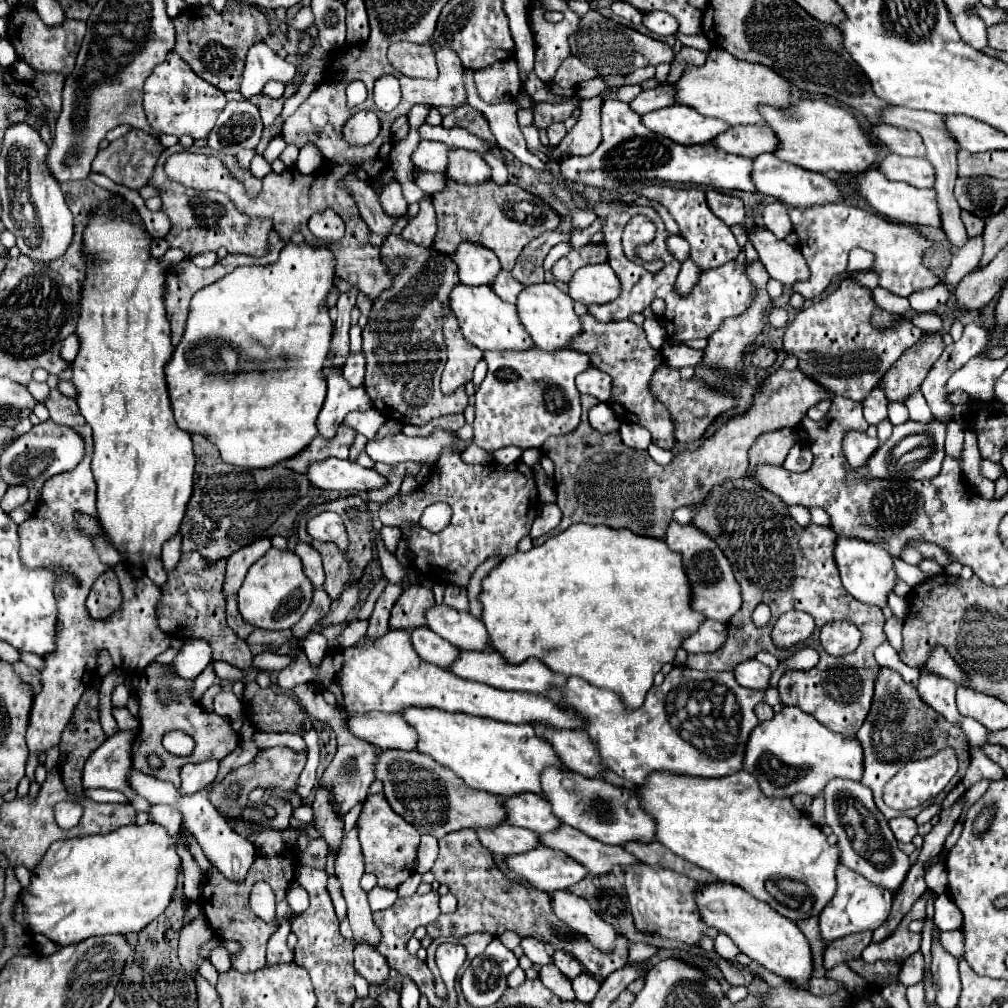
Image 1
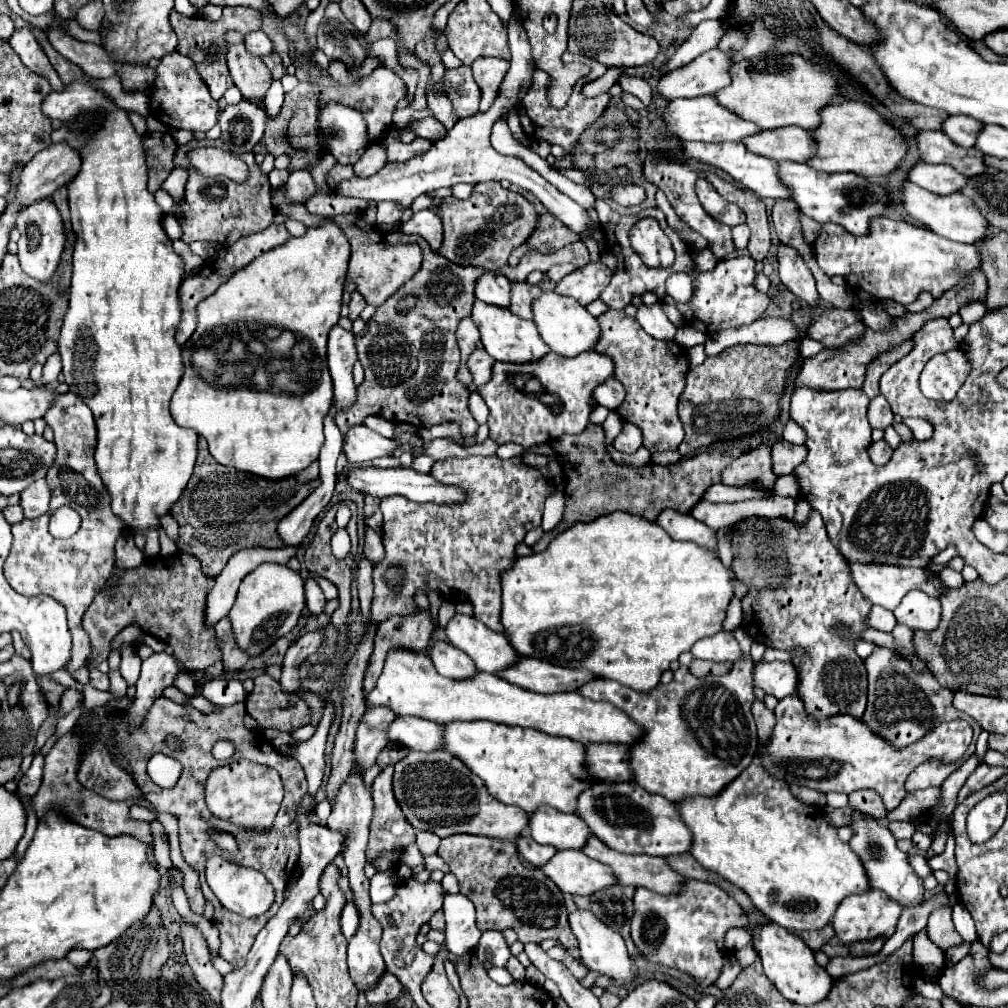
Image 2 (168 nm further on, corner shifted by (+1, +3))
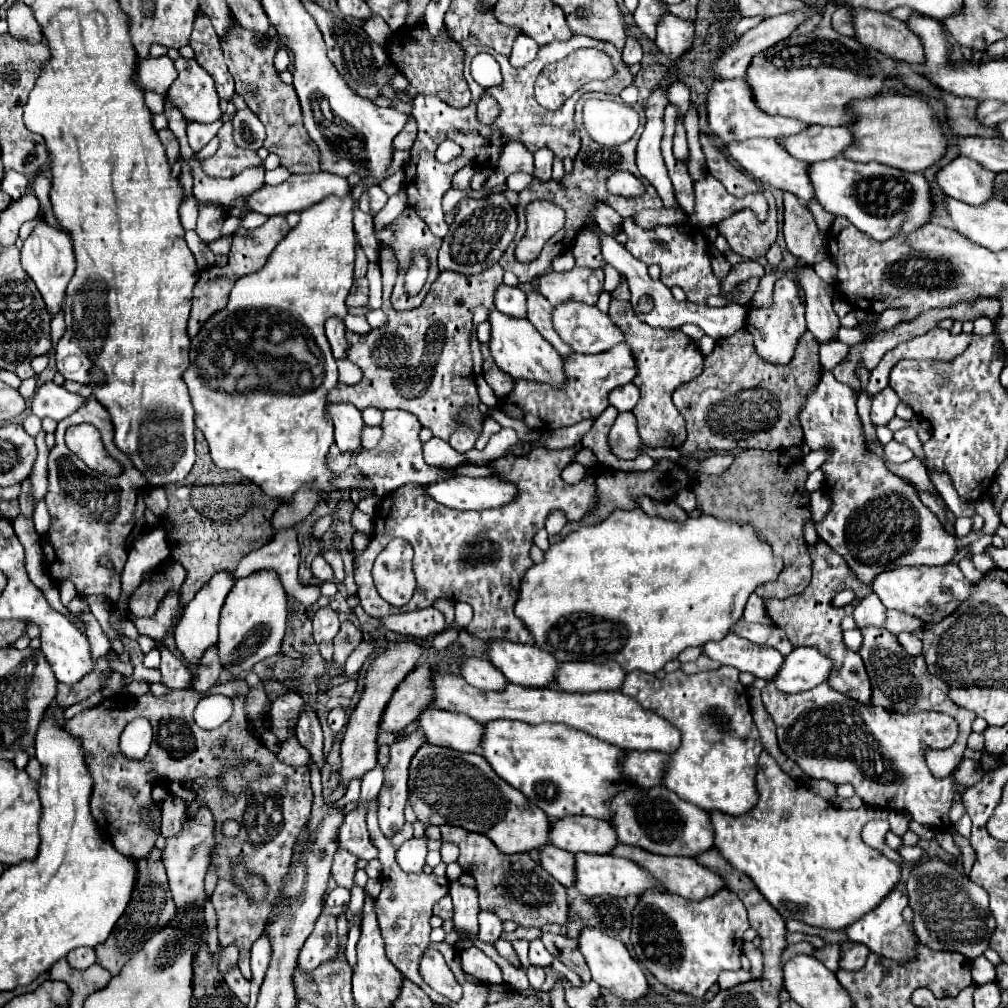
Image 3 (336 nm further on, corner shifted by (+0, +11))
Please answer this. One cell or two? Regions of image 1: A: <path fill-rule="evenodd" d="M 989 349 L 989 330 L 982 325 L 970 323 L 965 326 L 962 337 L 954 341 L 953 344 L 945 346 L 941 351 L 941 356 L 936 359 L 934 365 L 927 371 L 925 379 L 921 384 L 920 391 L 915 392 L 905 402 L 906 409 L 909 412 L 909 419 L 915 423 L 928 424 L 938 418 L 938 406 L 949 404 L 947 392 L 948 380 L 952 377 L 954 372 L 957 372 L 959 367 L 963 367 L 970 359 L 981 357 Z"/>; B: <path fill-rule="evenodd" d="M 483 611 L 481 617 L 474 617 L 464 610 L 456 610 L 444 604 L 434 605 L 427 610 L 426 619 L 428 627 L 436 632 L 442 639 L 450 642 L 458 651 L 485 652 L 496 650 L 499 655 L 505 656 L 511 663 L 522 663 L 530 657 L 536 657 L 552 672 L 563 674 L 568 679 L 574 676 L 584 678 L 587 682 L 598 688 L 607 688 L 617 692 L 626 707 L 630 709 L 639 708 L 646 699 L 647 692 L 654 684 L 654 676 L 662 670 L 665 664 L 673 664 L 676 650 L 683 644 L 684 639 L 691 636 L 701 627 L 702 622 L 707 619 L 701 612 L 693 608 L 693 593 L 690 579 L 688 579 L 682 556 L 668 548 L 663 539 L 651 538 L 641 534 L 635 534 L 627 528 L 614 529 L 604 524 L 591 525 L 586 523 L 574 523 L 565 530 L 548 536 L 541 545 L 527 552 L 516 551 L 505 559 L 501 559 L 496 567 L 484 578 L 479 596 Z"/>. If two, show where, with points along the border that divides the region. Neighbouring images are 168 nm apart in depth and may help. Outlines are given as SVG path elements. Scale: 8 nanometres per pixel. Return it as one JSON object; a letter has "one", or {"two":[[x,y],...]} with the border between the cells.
{"A":{"two":[[920,390],[927,404],[935,418]]},"B":{"two":[[481,618],[488,632],[491,648]]}}

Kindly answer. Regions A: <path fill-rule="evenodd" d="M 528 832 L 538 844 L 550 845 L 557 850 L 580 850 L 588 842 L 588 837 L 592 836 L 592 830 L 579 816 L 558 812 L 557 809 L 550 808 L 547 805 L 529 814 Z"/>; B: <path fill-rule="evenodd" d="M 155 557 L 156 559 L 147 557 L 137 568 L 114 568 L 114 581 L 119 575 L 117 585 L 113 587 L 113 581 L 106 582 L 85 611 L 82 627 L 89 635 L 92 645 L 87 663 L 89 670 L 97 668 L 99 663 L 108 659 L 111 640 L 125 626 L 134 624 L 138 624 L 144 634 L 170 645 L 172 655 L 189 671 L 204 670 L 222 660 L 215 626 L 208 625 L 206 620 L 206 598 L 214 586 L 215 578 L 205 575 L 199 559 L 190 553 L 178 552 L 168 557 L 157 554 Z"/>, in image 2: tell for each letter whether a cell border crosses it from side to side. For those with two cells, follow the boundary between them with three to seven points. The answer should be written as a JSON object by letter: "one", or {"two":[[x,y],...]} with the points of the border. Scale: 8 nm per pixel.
{"A":"one","B":"one"}

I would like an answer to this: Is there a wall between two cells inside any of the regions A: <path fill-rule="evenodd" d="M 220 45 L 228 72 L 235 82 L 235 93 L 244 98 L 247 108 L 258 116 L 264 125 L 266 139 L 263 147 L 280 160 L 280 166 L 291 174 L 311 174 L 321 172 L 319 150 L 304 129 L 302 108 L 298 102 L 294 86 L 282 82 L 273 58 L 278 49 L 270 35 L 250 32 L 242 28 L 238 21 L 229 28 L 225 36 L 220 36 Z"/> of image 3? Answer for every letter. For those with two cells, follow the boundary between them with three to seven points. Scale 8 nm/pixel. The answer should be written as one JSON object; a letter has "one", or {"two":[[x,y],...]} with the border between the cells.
{"A":"one"}

